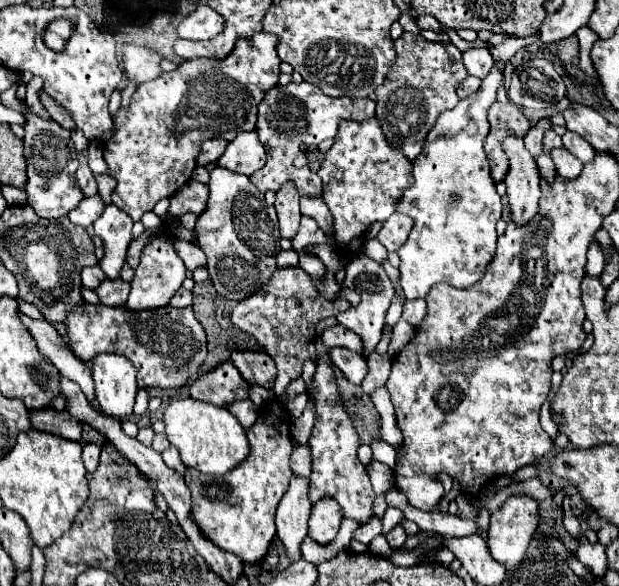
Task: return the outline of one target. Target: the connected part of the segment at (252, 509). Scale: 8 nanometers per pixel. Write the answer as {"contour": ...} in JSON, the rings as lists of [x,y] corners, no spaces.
{"contour":[[[259,413],[257,423],[247,431],[251,453],[245,463],[235,471],[213,481],[213,475],[205,475],[197,469],[187,469],[185,483],[193,497],[191,517],[199,525],[205,539],[219,549],[229,551],[245,563],[259,563],[275,537],[275,511],[279,499],[285,495],[291,471],[291,439],[289,439],[289,415],[287,413]]]}

